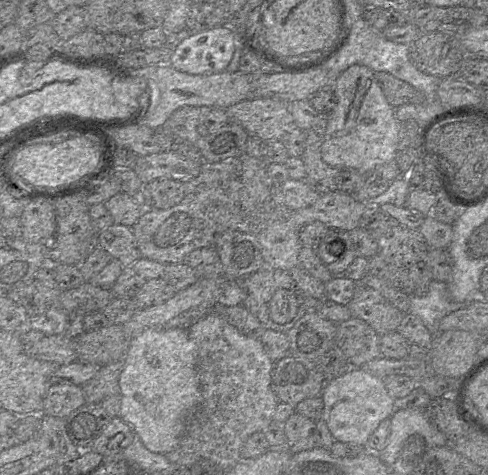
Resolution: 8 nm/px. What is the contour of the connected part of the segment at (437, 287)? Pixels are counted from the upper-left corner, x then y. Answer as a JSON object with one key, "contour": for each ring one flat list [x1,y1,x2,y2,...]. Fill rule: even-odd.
{"contour":[[433,279,427,295,410,297,410,307,407,313,420,317,430,333,436,336,440,333,440,321,465,304,467,303,458,303,452,299,447,282]]}

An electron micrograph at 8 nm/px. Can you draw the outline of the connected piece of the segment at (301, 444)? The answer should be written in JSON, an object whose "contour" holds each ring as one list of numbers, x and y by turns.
{"contour":[[297,412,284,422,287,437,287,449,291,453,309,450,317,446,317,429,315,420]]}

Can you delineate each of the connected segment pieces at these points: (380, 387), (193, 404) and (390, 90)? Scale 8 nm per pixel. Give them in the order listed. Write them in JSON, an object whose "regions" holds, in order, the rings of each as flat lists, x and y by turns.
{"regions":[[[349,367,340,376,328,379,320,396,324,403,321,419,327,424,335,441,365,446,379,424,394,413,395,398,387,390,383,378,363,367]],[[148,328,131,337,119,376,119,418,129,424,144,446,167,454,175,450,192,412,202,402,198,347,186,328]],[[374,72,375,79,379,83,387,101,394,108,403,104,422,104,425,94,411,86,409,83,387,72]]]}

